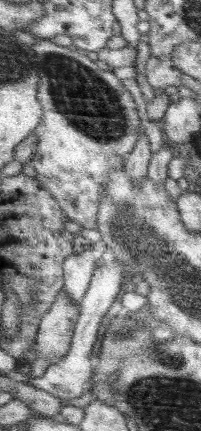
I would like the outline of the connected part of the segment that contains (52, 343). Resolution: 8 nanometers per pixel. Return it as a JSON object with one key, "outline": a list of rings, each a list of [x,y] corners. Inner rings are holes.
{"outline":[[[61,290],[47,315],[41,318],[35,337],[37,359],[45,357],[51,364],[63,359],[69,351],[78,315],[79,307]]]}

